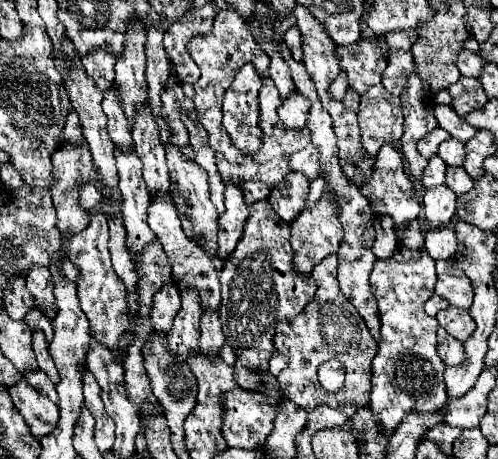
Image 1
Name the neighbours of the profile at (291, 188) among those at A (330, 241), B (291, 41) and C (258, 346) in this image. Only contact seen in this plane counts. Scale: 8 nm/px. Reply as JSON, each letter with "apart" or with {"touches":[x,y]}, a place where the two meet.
{"A":{"touches":[296,216]},"B":"apart","C":{"touches":[276,214]}}

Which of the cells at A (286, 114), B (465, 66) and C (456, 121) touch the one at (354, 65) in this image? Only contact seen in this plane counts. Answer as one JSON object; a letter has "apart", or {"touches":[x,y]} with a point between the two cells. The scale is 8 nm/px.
{"A":"apart","B":"apart","C":"apart"}

